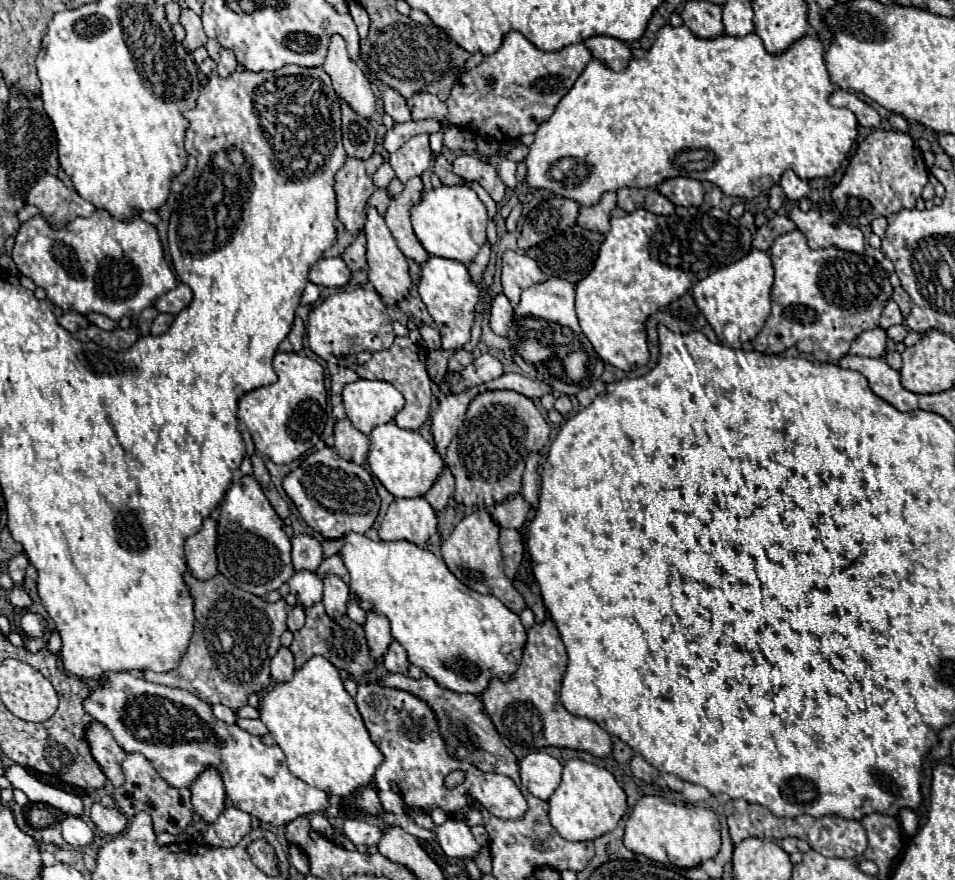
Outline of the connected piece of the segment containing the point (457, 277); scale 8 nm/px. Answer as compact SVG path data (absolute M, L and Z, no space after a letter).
M430 257L422 265L418 293L424 305L428 307L428 313L432 315L436 329L442 335L442 349L462 349L462 345L470 341L470 327L474 323L474 307L480 297L480 287L478 283L472 281L466 265L452 259Z

